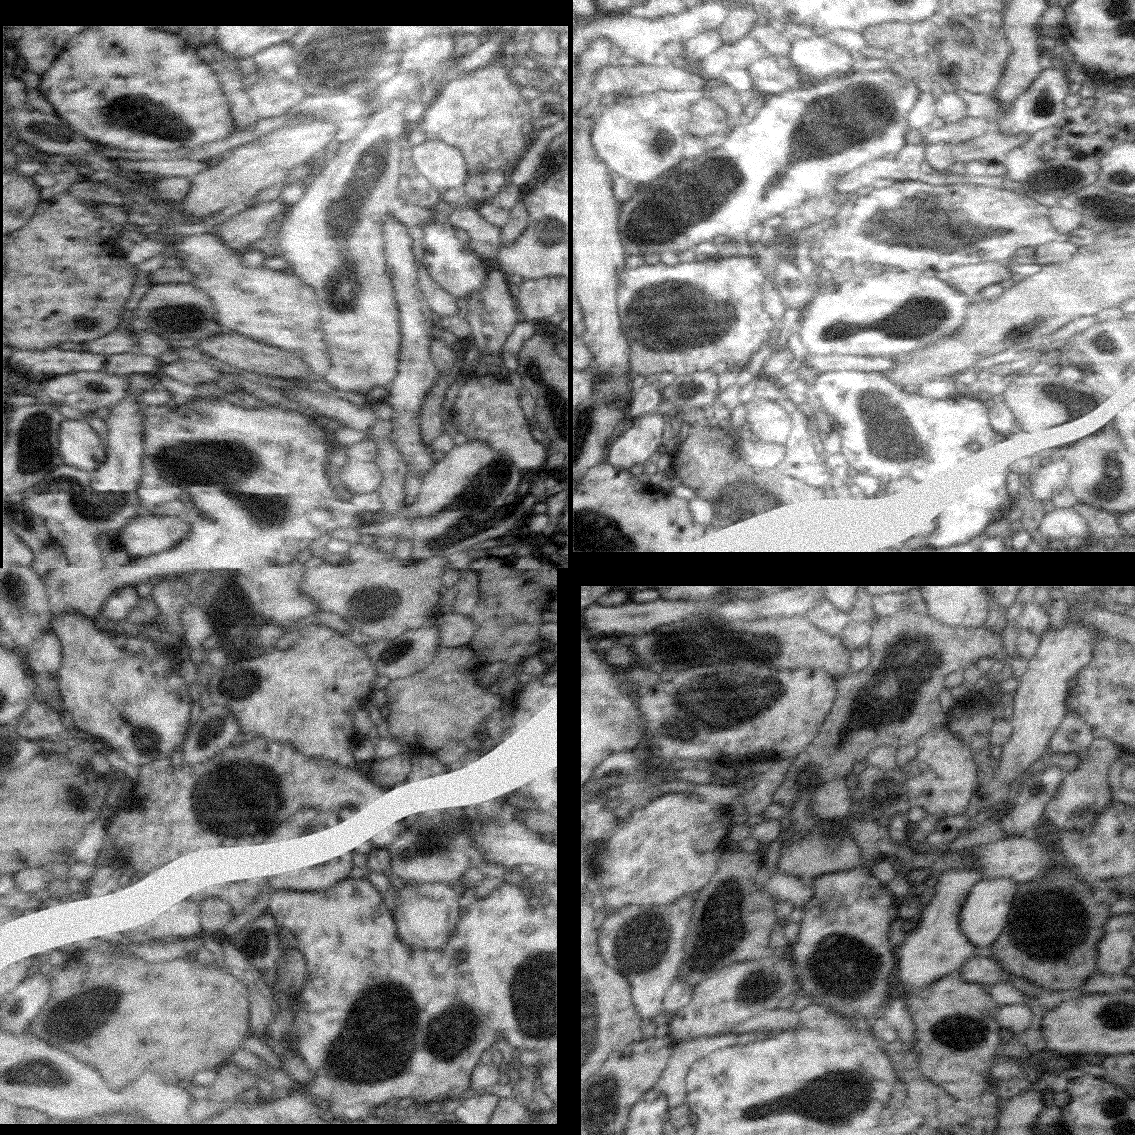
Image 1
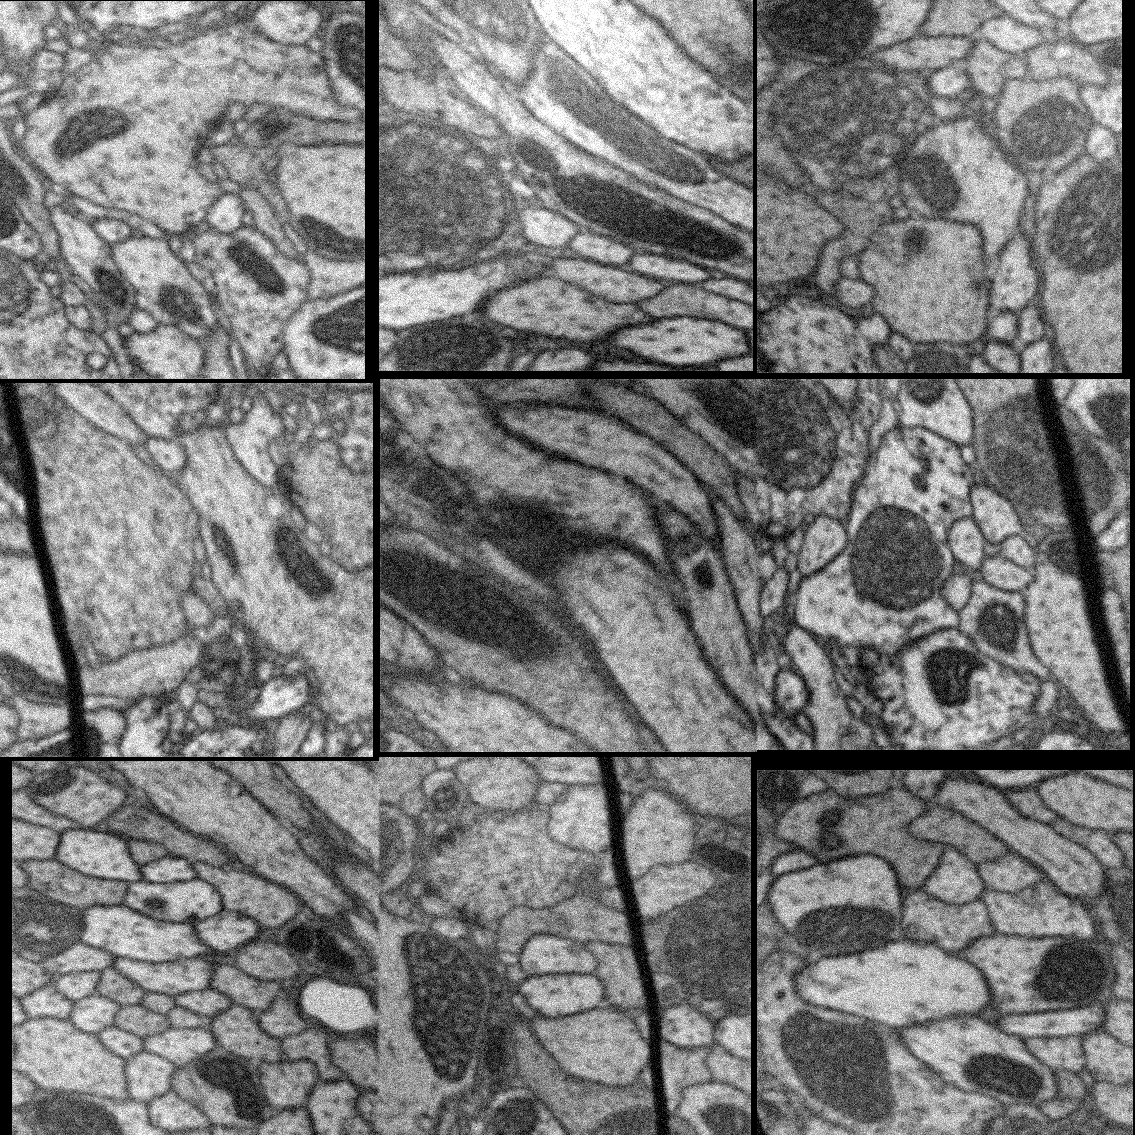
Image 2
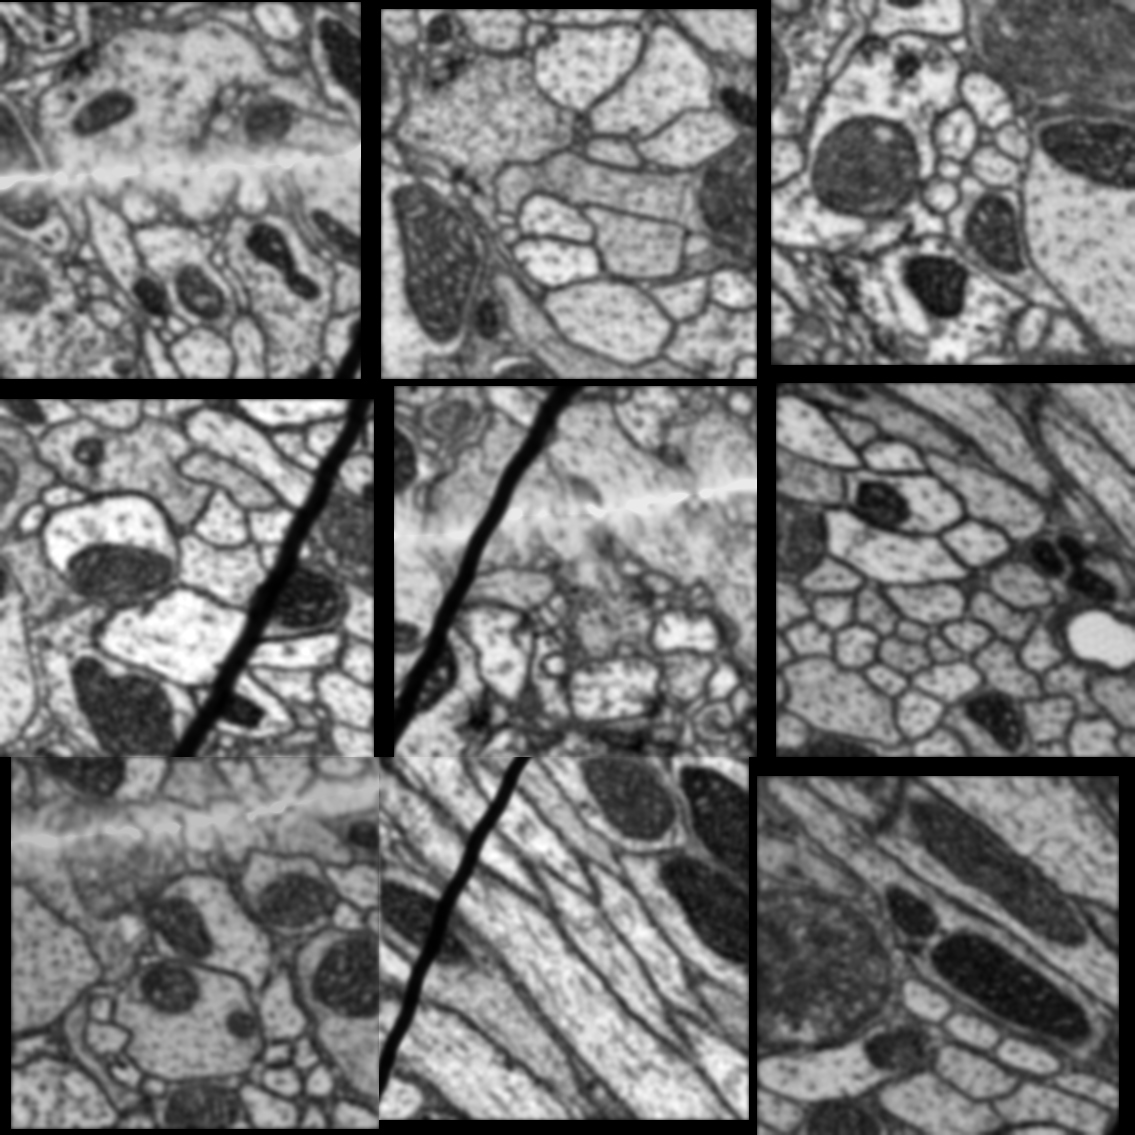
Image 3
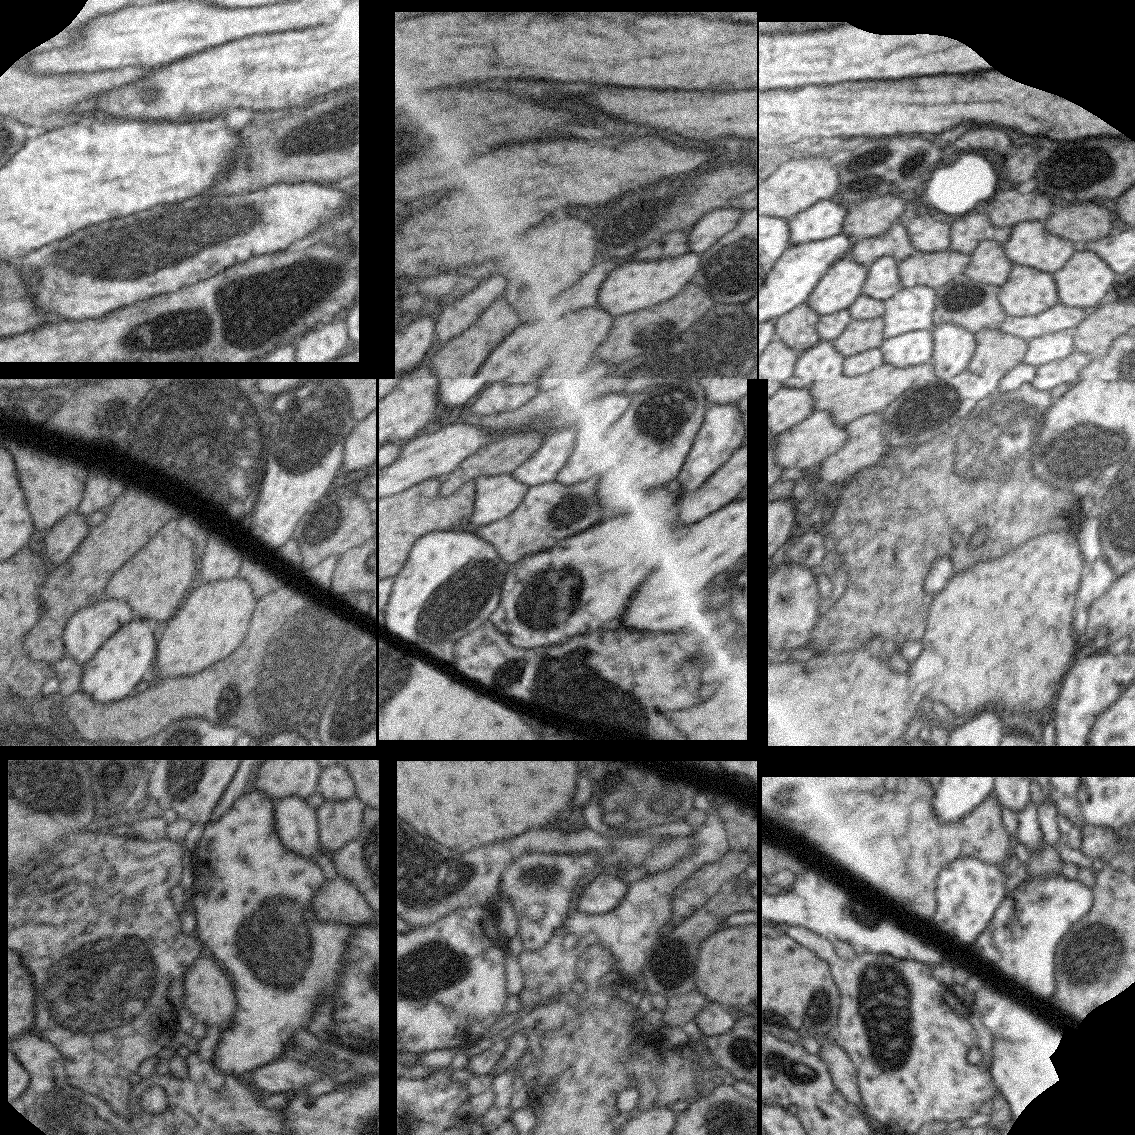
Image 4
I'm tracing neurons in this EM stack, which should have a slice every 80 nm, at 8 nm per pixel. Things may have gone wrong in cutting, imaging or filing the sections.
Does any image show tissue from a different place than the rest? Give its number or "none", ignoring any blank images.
1

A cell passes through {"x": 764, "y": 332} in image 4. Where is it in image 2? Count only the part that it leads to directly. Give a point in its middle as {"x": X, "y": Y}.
{"x": 79, "y": 958}

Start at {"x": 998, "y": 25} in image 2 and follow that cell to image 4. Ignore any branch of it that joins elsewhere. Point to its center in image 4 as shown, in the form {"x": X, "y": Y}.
{"x": 1055, "y": 345}

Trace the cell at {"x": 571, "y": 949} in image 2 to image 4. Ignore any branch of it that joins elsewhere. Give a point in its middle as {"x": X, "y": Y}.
{"x": 85, "y": 632}

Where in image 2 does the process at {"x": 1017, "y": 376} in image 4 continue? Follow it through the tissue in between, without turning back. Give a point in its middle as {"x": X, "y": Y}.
{"x": 929, "y": 54}

